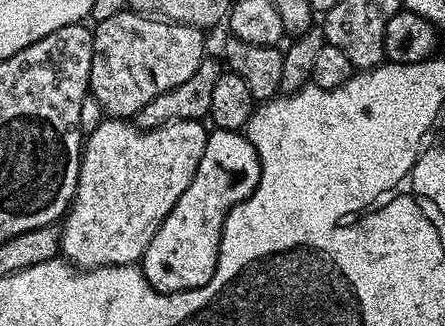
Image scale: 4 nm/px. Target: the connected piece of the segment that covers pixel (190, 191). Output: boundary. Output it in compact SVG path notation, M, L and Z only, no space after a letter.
M210 130L191 185L183 189L183 197L175 201L175 209L159 225L155 237L151 237L151 245L147 245L144 257L139 260L149 284L165 295L207 285L217 268L225 218L235 205L254 198L256 191L253 190L260 183L261 159L245 133Z

